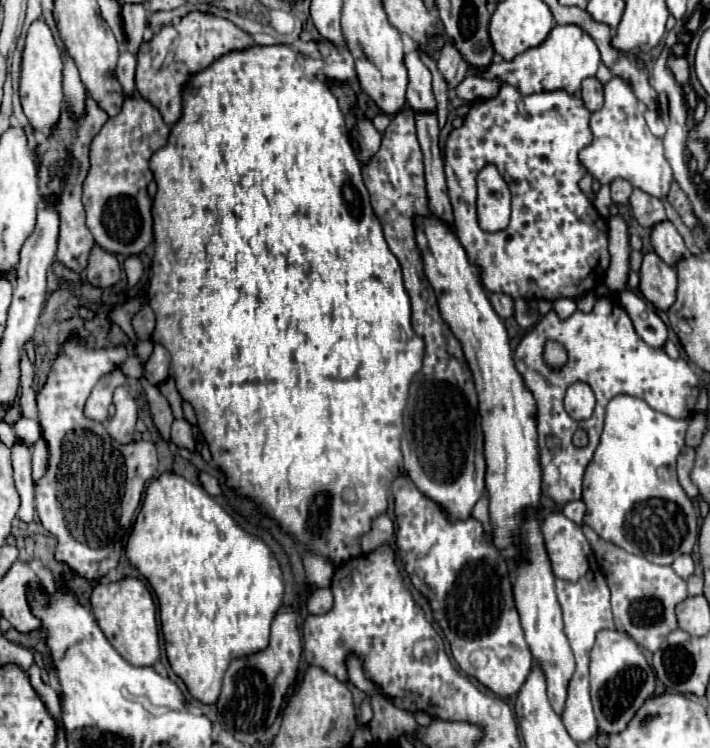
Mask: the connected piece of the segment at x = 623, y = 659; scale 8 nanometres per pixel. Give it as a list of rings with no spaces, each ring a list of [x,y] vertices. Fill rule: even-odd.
[[[601,630],[591,650],[591,700],[599,722],[605,732],[621,732],[631,722],[635,712],[643,706],[655,690],[655,672],[647,664],[641,648],[619,630]]]

